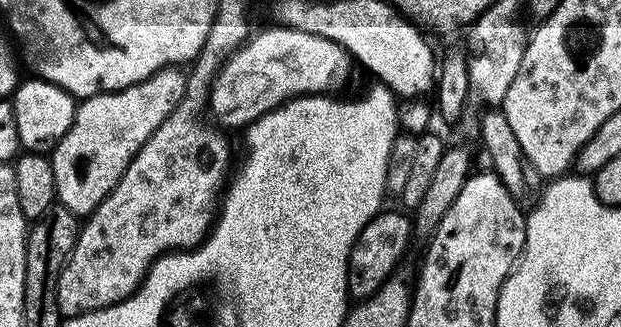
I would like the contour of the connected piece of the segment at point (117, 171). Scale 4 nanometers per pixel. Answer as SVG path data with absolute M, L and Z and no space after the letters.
M165 67L160 69L152 77L140 81L131 87L125 87L123 91L105 91L103 95L93 95L81 100L75 106L72 125L68 125L68 133L60 137L60 141L49 152L48 158L52 165L52 174L56 176L57 202L63 203L74 215L79 217L90 216L110 196L110 190L124 177L128 165L140 153L140 149L164 125L164 121L180 105L180 101L186 92L185 70L178 67Z

